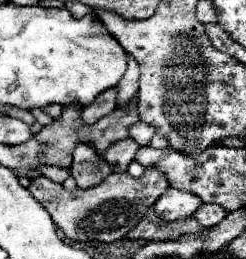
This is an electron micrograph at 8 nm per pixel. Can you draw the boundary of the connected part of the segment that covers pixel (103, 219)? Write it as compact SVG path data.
M152 164L146 166L144 174L140 178L130 176L128 172L114 172L110 174L102 184L88 188L88 190L74 190L68 192L62 188L62 184L56 184L44 176L32 178L30 192L32 196L50 212L54 224L62 228L62 232L76 242L88 242L88 240L100 240L100 242L116 242L124 238L146 214L146 210L162 196L162 192L168 188L166 176Z

